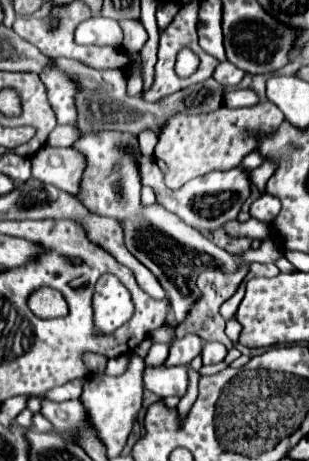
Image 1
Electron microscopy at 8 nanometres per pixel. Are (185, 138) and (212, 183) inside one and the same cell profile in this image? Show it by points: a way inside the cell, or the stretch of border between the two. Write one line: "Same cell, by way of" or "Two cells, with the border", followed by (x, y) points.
Two cells, with the border (153, 158), (163, 173), (165, 184), (169, 189), (173, 190), (179, 189), (188, 181), (207, 175), (212, 171), (227, 171), (228, 169), (240, 166)

